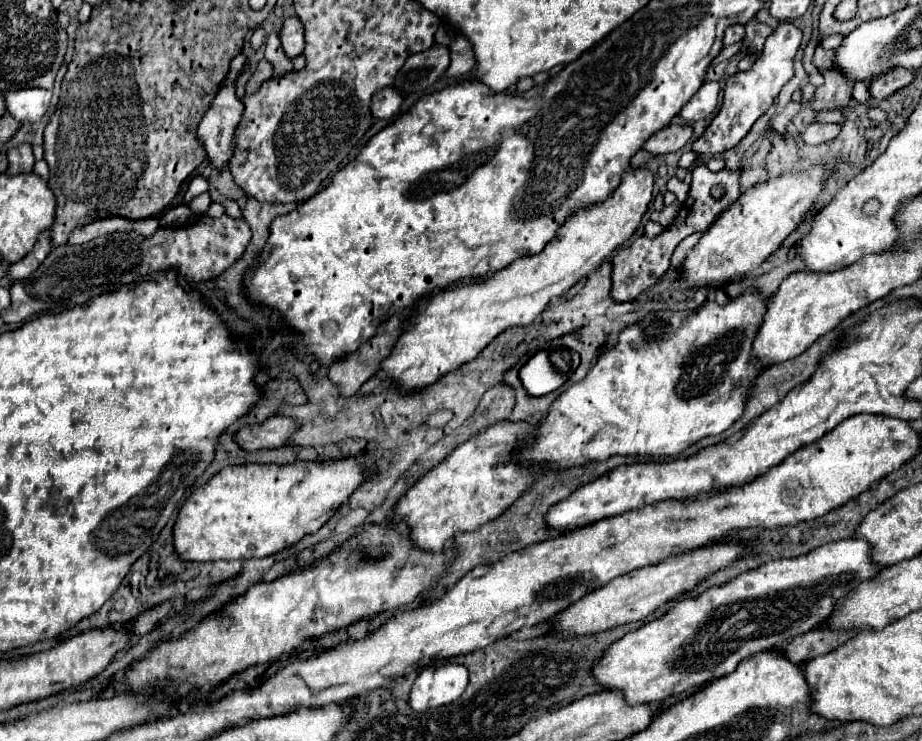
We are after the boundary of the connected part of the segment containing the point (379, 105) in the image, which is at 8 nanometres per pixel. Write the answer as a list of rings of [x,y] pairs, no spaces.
[[[387,86],[383,90],[379,90],[375,96],[373,96],[373,102],[371,102],[371,114],[375,118],[391,118],[393,114],[399,112],[403,104],[403,96],[399,96],[399,92],[395,92],[395,88]]]

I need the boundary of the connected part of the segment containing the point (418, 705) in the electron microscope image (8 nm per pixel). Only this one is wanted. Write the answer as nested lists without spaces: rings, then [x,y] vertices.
[[[463,664],[427,666],[419,672],[411,688],[409,706],[417,712],[439,708],[455,702],[463,694],[463,688],[467,688],[467,668],[463,668]]]

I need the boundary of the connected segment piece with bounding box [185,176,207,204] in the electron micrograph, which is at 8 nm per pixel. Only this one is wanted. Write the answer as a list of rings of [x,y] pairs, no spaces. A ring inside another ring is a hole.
[[[195,176],[195,178],[191,180],[191,184],[189,184],[187,194],[185,194],[185,204],[189,204],[189,200],[191,200],[193,196],[203,194],[203,192],[207,192],[207,178],[205,178],[205,176]]]

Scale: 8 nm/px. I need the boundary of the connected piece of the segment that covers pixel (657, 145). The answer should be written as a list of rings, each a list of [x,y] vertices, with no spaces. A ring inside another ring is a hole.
[[[673,122],[671,126],[659,130],[645,142],[645,150],[651,154],[669,154],[681,150],[693,136],[693,126],[687,122]]]

